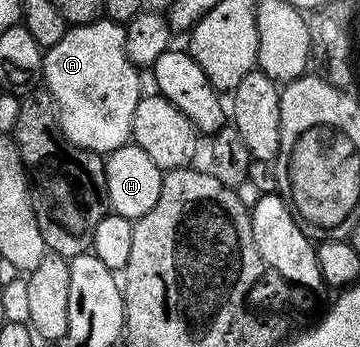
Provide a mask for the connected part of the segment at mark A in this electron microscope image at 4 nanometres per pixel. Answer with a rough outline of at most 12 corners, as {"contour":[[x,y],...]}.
{"contour":[[124,25],[68,27],[43,54],[65,138],[131,140],[140,69]]}

